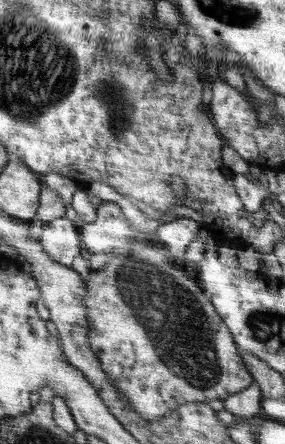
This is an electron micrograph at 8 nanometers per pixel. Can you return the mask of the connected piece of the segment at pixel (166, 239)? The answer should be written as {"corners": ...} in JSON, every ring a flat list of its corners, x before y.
{"corners":[[183,216,160,225,153,237,161,239,167,245,167,249,173,255,177,255,177,259,182,259,187,246,199,238,200,228,201,226,197,221]]}

